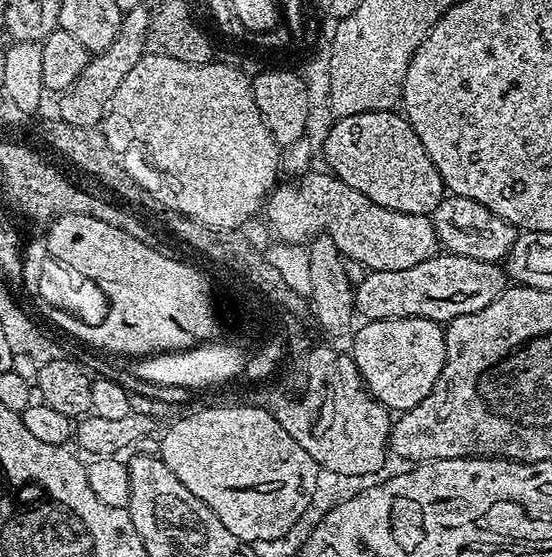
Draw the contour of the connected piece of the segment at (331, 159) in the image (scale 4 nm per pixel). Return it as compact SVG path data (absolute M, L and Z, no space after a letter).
M398 110L366 111L353 117L335 119L323 139L323 155L330 174L365 193L369 201L397 213L430 216L445 198L437 165L429 161L425 145L411 128L407 116Z

